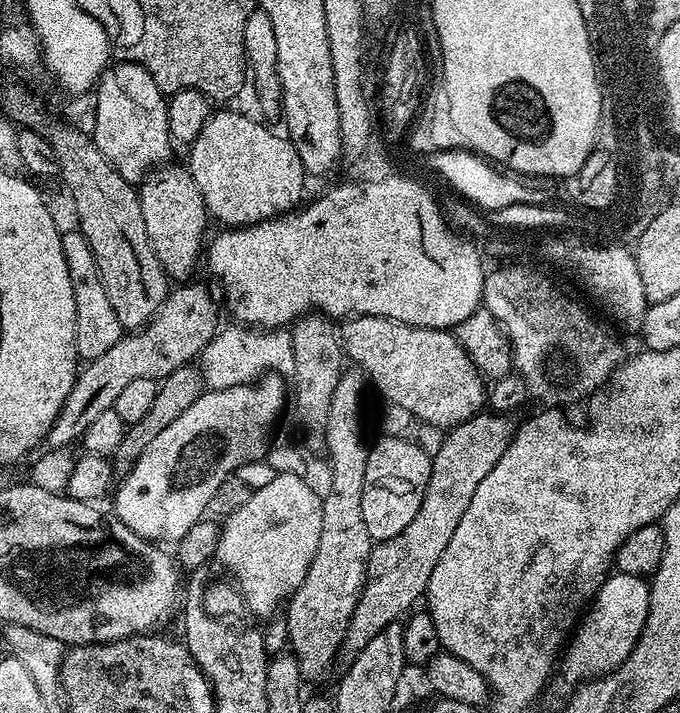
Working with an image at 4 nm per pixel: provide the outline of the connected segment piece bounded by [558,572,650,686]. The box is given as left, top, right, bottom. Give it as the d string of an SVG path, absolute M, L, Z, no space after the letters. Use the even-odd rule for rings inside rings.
M621 572L609 574L577 623L567 649L568 657L566 652L563 657L564 665L563 660L559 665L558 672L564 675L565 682L576 686L581 682L606 676L618 666L622 666L622 662L630 658L630 650L634 650L646 626L646 614L649 610L650 584L645 577Z

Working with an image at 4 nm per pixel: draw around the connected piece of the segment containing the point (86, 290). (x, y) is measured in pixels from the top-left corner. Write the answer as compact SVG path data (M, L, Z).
M65 231L60 237L62 254L66 258L66 270L70 270L70 286L74 290L74 342L76 354L81 361L89 362L102 357L106 350L113 347L125 335L126 329L118 322L118 314L114 314L114 306L110 306L110 298L102 287L102 278L98 274L98 266L94 262L94 254L80 231Z

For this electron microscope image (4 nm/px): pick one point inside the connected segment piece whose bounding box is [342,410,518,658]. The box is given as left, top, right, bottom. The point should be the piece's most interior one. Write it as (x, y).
(399, 569)

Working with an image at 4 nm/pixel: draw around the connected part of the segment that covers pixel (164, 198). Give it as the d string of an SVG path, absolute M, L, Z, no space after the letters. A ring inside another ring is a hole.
M173 162L165 163L163 166L157 166L148 175L140 181L138 191L140 193L140 205L142 206L142 219L146 222L146 234L150 234L150 242L154 246L154 254L158 258L158 262L163 266L164 273L173 281L184 282L189 279L187 277L196 268L196 263L201 263L202 249L206 244L206 235L204 231L210 225L210 217L208 207L204 204L202 194L198 190L198 186L194 182L192 173L187 167L180 168Z

